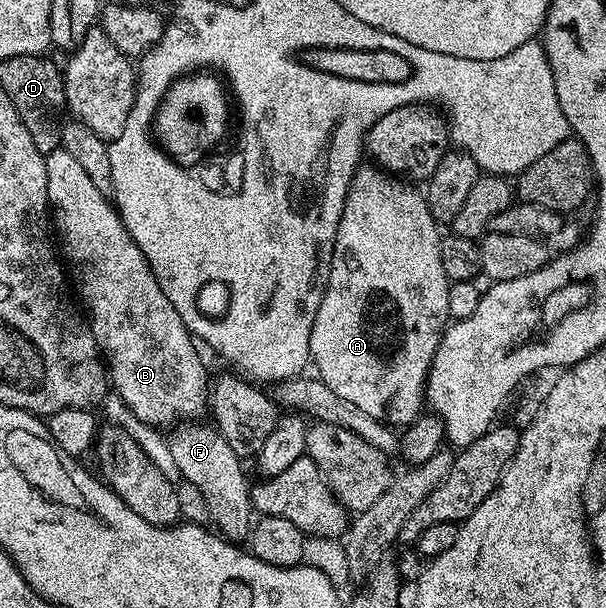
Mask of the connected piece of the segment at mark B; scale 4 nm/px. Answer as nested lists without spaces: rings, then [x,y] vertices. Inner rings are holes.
[[[57,148],[45,157],[45,169],[55,236],[63,256],[65,251],[67,264],[69,259],[71,280],[79,296],[81,291],[80,299],[89,303],[88,315],[91,317],[93,337],[97,339],[97,347],[103,353],[112,391],[129,407],[132,419],[142,424],[173,426],[182,418],[201,418],[199,416],[206,415],[207,389],[211,384],[211,376],[205,373],[205,364],[197,353],[195,337],[179,318],[175,306],[167,302],[163,290],[159,290],[159,282],[147,258],[143,258],[139,246],[135,246],[131,234],[123,226],[114,201],[97,189],[95,182],[91,182],[91,177],[87,175],[87,170],[83,170],[81,163],[67,154],[65,148]]]

